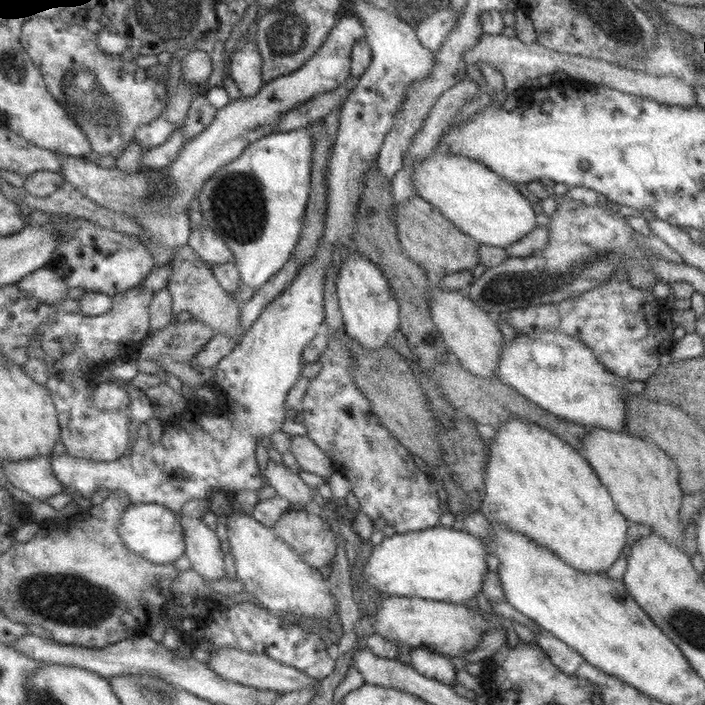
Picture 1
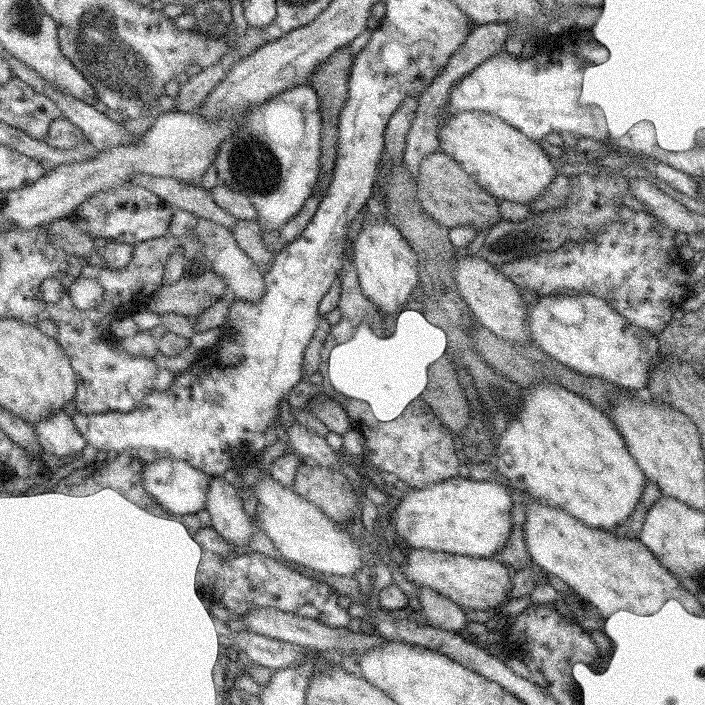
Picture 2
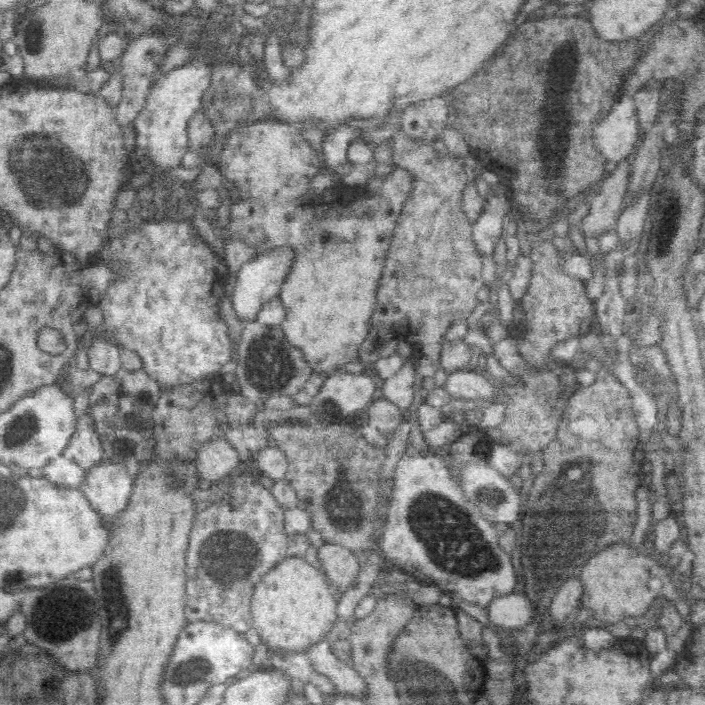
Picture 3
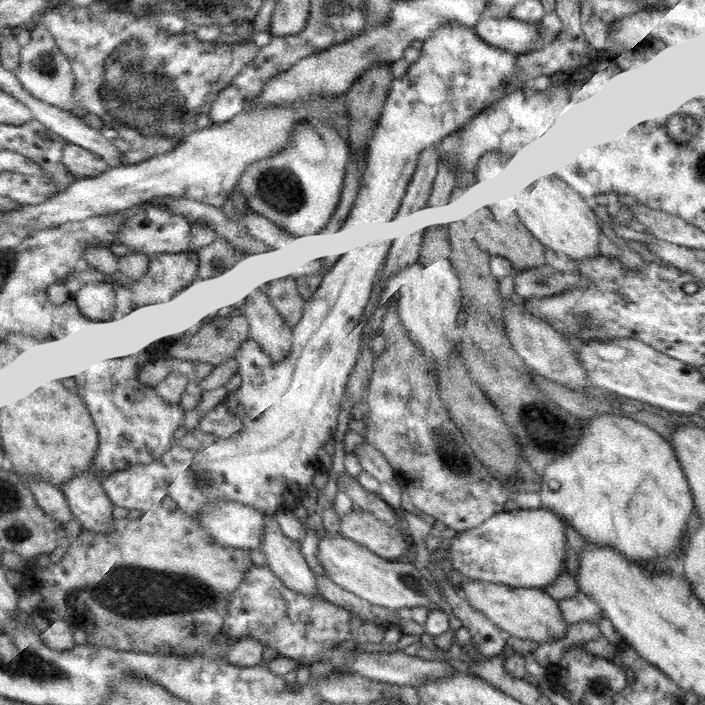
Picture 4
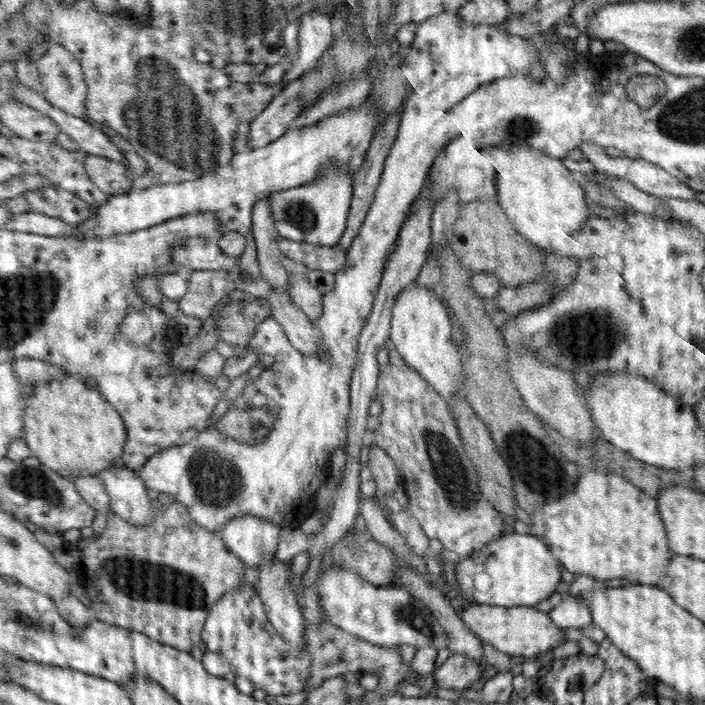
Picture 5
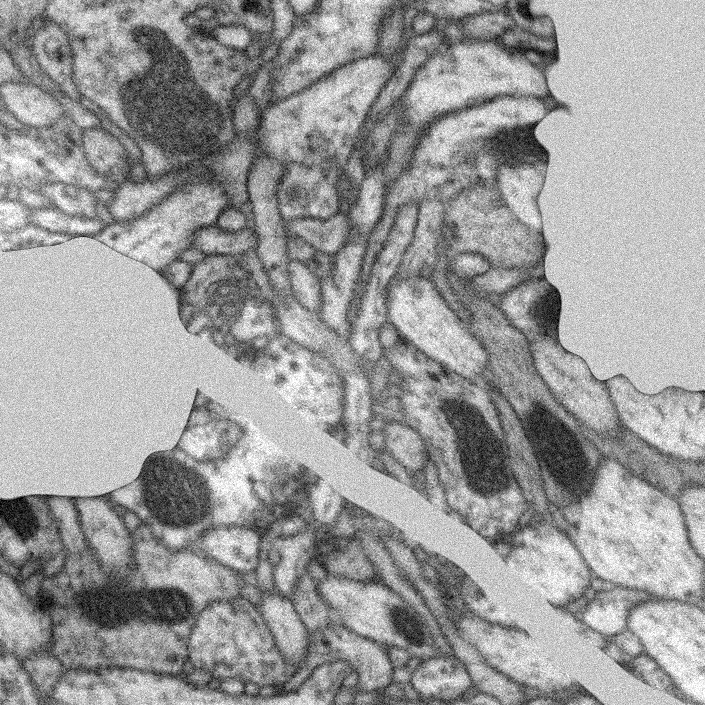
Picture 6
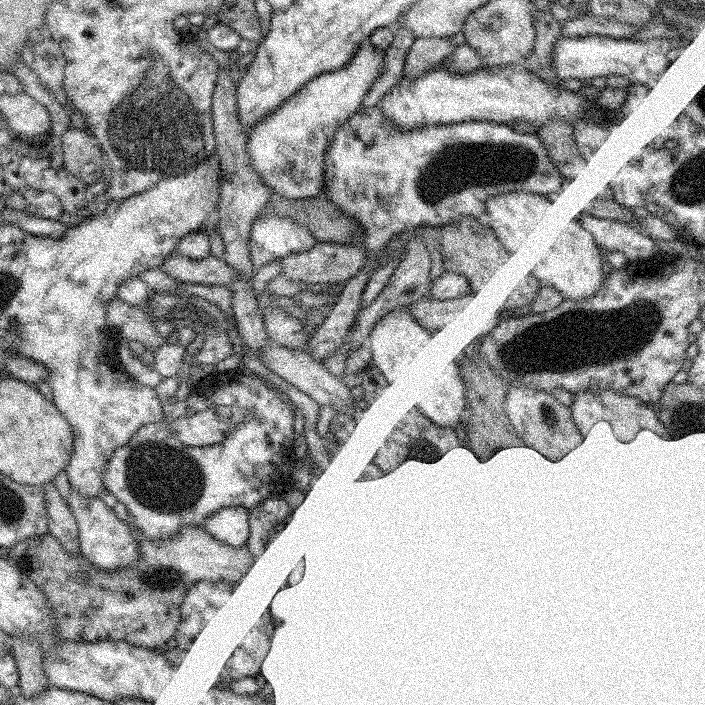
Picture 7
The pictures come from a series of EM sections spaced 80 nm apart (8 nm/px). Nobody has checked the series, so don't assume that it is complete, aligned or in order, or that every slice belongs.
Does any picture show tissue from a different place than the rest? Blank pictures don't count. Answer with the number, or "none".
3

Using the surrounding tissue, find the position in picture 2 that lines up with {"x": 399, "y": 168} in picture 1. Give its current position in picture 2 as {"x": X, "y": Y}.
{"x": 415, "y": 120}

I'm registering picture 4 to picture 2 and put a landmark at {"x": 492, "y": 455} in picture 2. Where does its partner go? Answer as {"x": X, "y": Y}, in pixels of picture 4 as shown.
{"x": 536, "y": 484}

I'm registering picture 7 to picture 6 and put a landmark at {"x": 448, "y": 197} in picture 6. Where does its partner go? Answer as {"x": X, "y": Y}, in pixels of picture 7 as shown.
{"x": 437, "y": 220}

